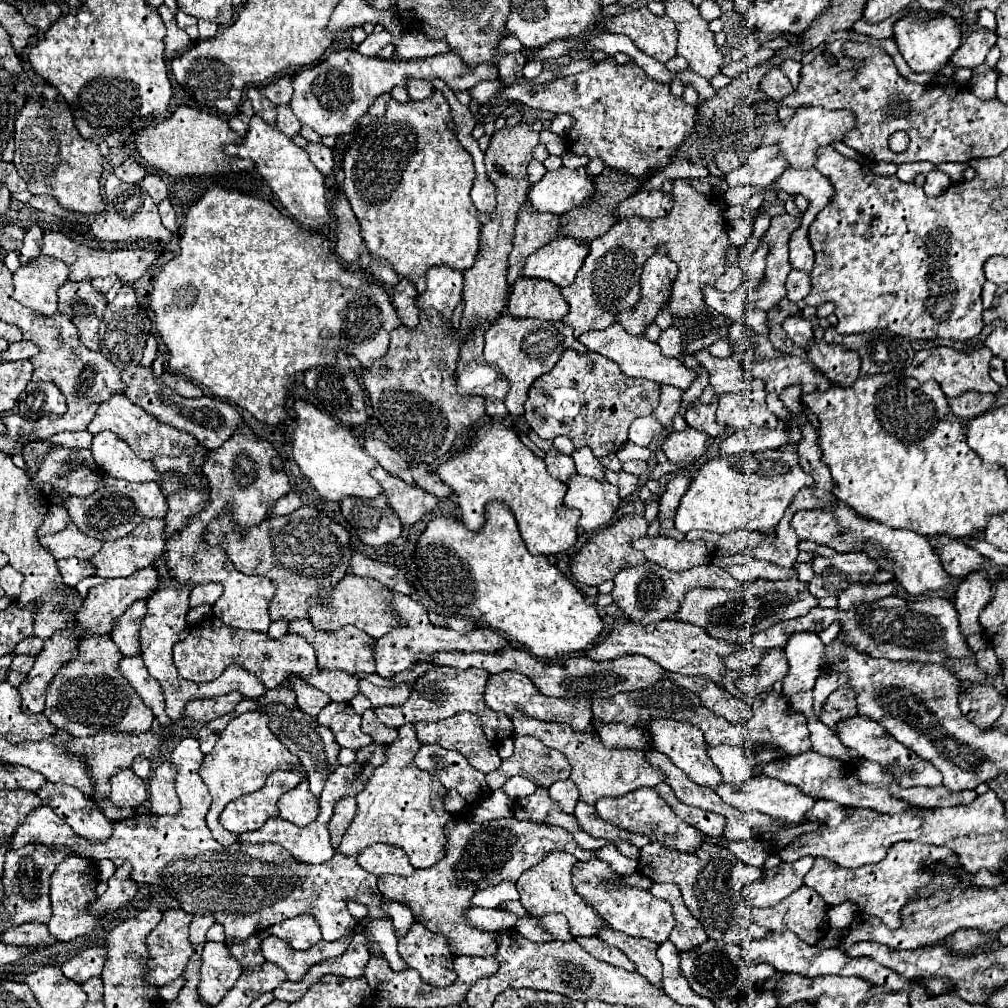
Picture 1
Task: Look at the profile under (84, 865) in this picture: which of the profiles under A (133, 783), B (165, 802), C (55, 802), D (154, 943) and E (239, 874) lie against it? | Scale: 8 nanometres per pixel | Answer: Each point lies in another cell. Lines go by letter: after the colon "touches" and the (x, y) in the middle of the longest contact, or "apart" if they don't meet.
A: apart
B: apart
C: apart
D: apart
E: touches (84, 857)

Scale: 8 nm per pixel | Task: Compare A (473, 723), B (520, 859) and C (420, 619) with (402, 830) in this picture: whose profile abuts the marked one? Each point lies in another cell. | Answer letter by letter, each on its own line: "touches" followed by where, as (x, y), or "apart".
A: touches (416, 735)
B: touches (444, 847)
C: apart

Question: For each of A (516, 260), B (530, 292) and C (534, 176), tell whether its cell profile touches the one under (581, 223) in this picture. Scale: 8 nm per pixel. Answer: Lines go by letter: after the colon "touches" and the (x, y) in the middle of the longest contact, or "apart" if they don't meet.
A: touches (562, 224)
B: apart
C: apart

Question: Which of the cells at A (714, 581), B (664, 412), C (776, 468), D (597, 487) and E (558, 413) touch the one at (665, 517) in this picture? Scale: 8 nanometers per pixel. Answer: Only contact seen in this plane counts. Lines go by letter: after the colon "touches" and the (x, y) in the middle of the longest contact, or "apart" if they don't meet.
A: apart
B: apart
C: touches (678, 505)
D: apart
E: apart

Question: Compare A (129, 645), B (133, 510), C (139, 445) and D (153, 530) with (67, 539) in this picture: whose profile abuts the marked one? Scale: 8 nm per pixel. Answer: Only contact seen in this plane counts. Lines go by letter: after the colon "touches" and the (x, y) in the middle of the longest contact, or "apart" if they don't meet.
A: apart
B: touches (85, 533)
C: apart
D: touches (97, 552)

